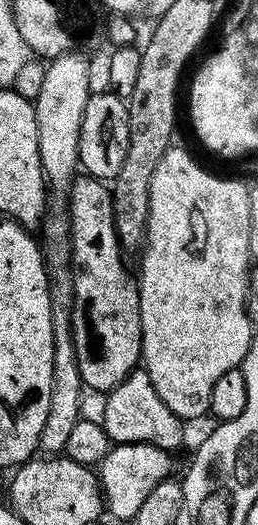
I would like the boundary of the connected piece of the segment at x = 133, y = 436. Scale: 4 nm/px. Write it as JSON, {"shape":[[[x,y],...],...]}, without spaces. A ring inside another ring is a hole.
{"shape":[[[137,367],[122,383],[106,394],[103,430],[115,445],[156,445],[176,451],[183,445],[184,422],[165,403],[153,387],[146,369]]]}

